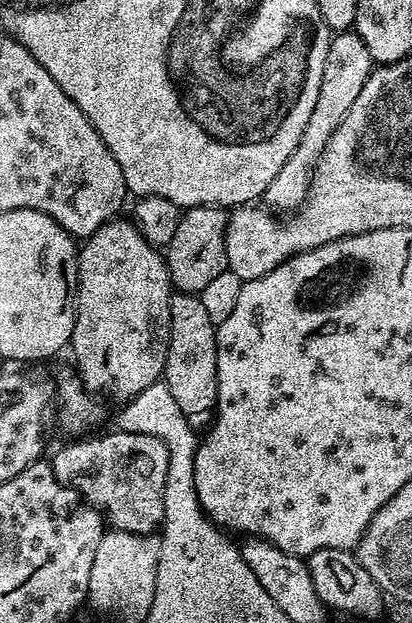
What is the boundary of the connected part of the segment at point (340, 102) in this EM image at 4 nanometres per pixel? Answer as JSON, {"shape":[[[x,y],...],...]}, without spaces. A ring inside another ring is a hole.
{"shape":[[[340,32],[328,43],[326,52],[326,68],[322,68],[322,88],[318,88],[318,104],[314,104],[314,112],[310,112],[310,121],[306,124],[306,132],[302,132],[302,140],[298,148],[282,164],[282,172],[270,180],[270,188],[262,195],[262,202],[269,211],[284,210],[283,212],[295,212],[305,195],[308,194],[308,185],[312,179],[312,171],[315,169],[316,160],[326,148],[326,140],[334,134],[334,128],[342,122],[350,104],[358,100],[358,92],[362,92],[362,84],[372,74],[374,63],[372,57],[366,52],[366,46],[355,32]]]}

